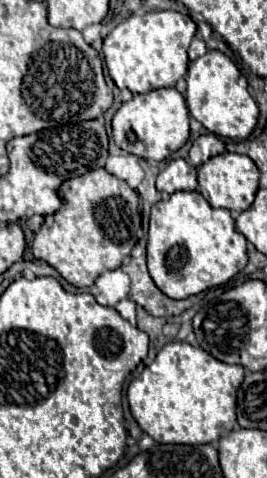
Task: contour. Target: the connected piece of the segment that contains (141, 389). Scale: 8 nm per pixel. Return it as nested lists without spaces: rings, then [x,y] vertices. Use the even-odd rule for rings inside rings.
[[[168,343],[128,385],[132,417],[156,443],[206,445],[236,425],[236,391],[244,379],[240,365],[228,365],[190,343]]]

